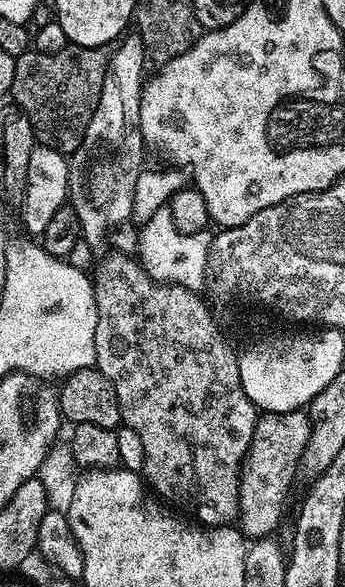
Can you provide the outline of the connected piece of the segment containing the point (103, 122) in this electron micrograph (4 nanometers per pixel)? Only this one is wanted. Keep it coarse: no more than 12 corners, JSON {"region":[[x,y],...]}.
{"region":[[140,36],[111,50],[68,157],[68,203],[93,256],[131,218],[146,168]]}

